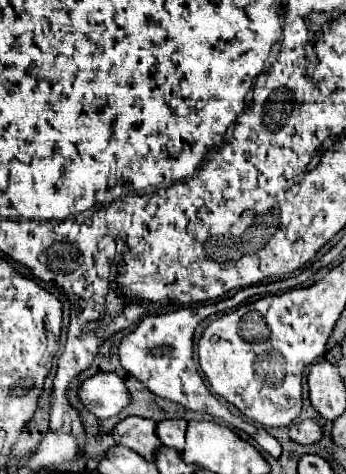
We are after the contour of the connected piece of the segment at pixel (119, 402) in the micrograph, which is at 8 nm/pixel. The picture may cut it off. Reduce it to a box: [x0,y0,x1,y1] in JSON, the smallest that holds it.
[79,372,131,420]

